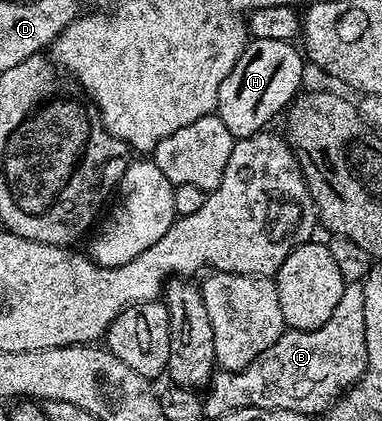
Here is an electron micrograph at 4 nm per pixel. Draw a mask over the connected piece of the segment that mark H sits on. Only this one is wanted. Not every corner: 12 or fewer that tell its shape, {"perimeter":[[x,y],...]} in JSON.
{"perimeter":[[251,38],[215,109],[238,140],[300,93],[295,42]]}

